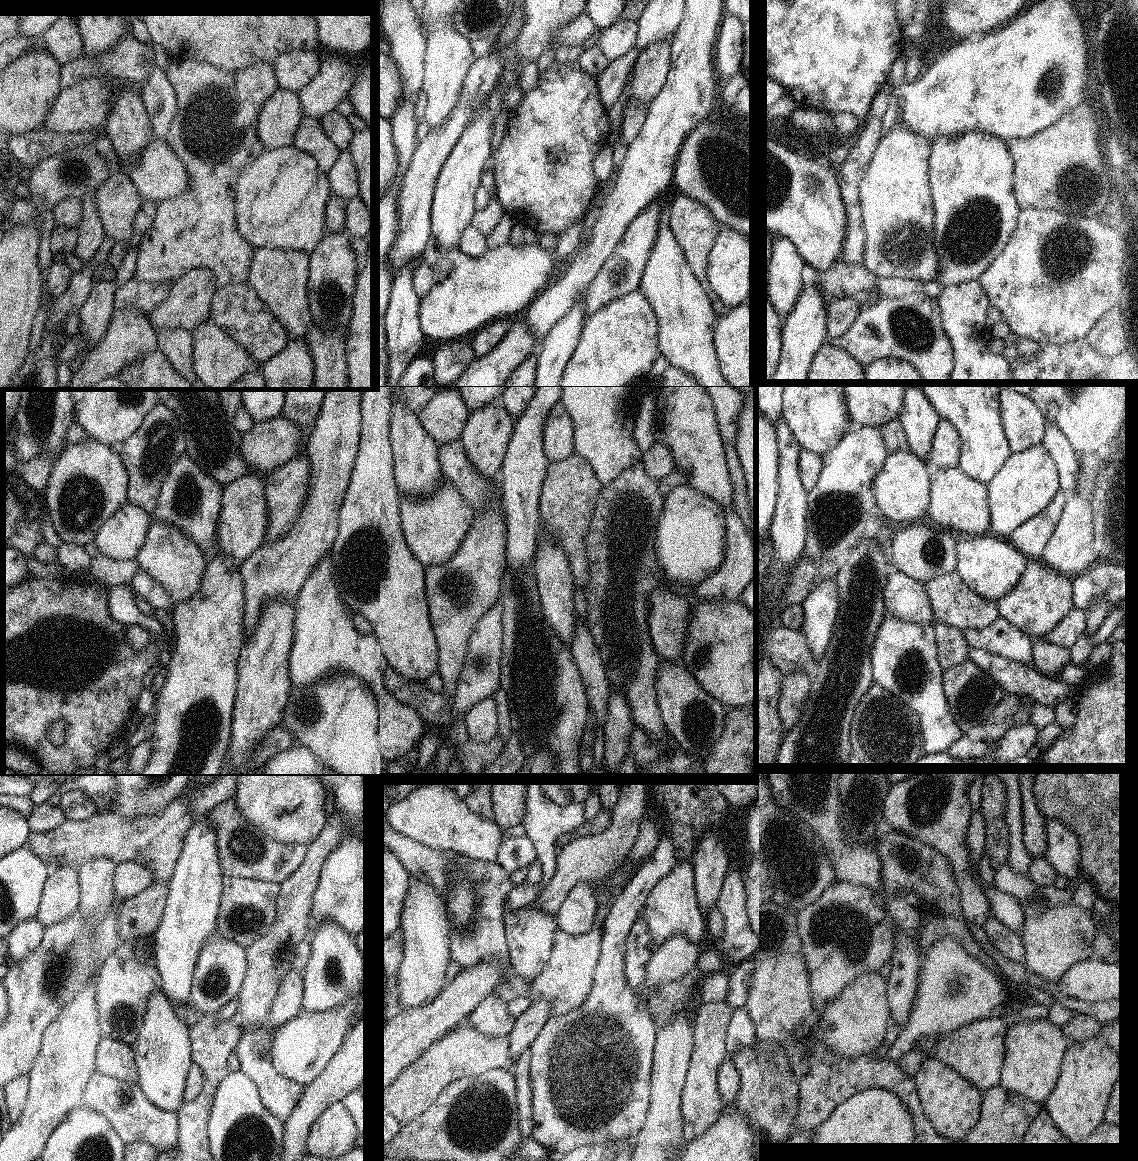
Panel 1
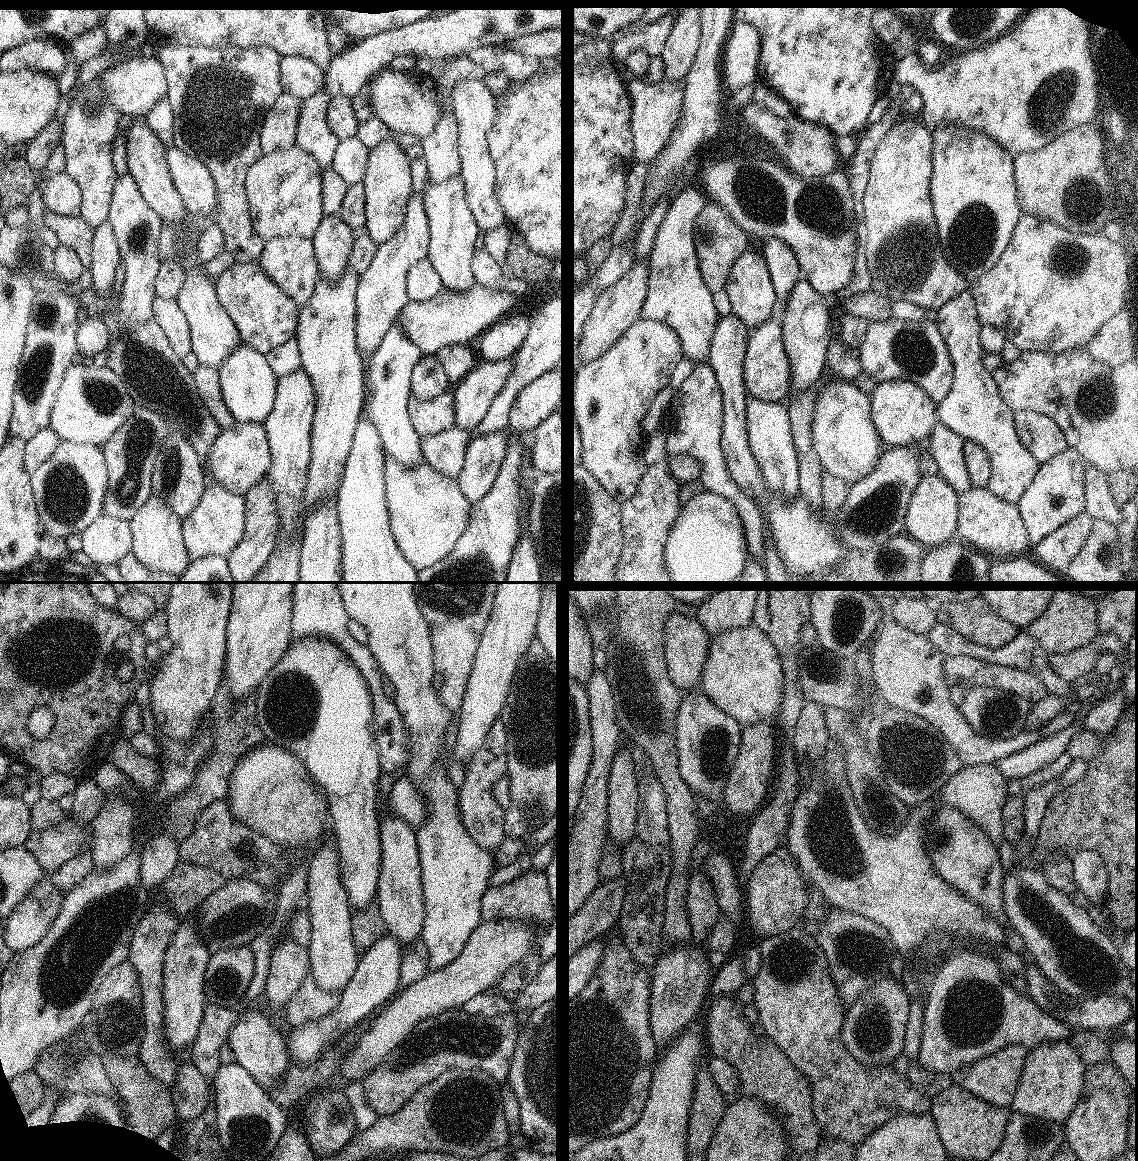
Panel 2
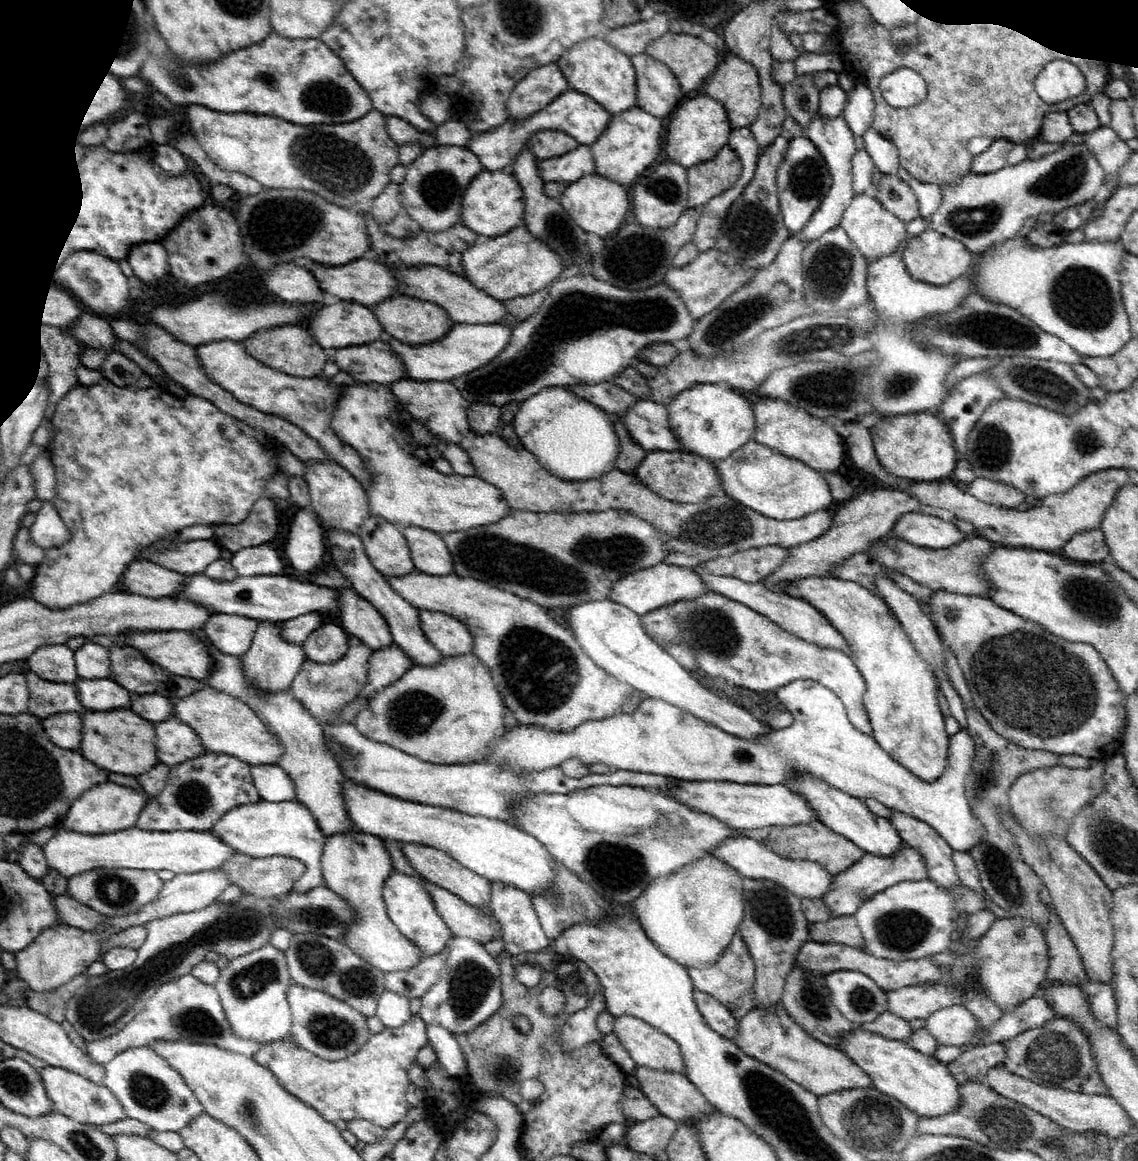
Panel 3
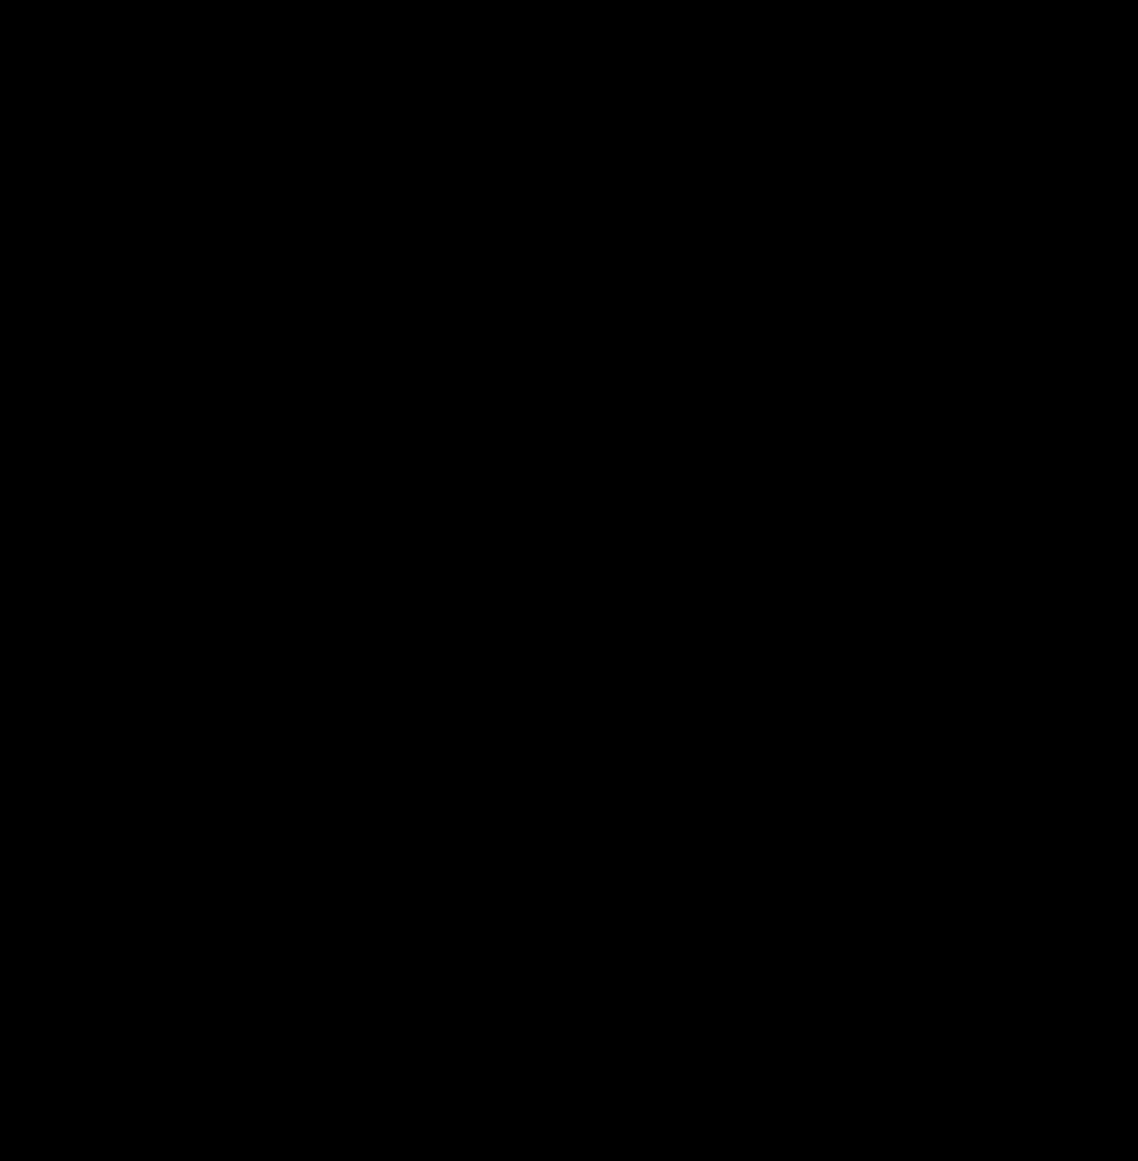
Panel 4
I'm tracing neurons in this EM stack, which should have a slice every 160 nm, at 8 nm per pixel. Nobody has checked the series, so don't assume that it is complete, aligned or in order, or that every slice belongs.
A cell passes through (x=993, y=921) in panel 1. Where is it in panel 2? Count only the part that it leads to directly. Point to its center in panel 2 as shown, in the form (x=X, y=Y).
(x=1105, y=1013)

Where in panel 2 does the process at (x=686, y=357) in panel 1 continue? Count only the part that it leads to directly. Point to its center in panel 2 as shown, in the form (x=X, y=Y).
(x=678, y=296)

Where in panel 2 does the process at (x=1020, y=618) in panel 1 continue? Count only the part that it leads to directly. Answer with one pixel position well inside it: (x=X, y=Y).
(x=1072, y=620)

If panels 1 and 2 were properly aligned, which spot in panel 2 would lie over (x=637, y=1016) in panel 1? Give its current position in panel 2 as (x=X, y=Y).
(x=628, y=1015)

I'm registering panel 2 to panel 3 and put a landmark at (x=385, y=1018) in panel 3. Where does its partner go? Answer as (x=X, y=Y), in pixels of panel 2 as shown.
(x=90, y=529)

